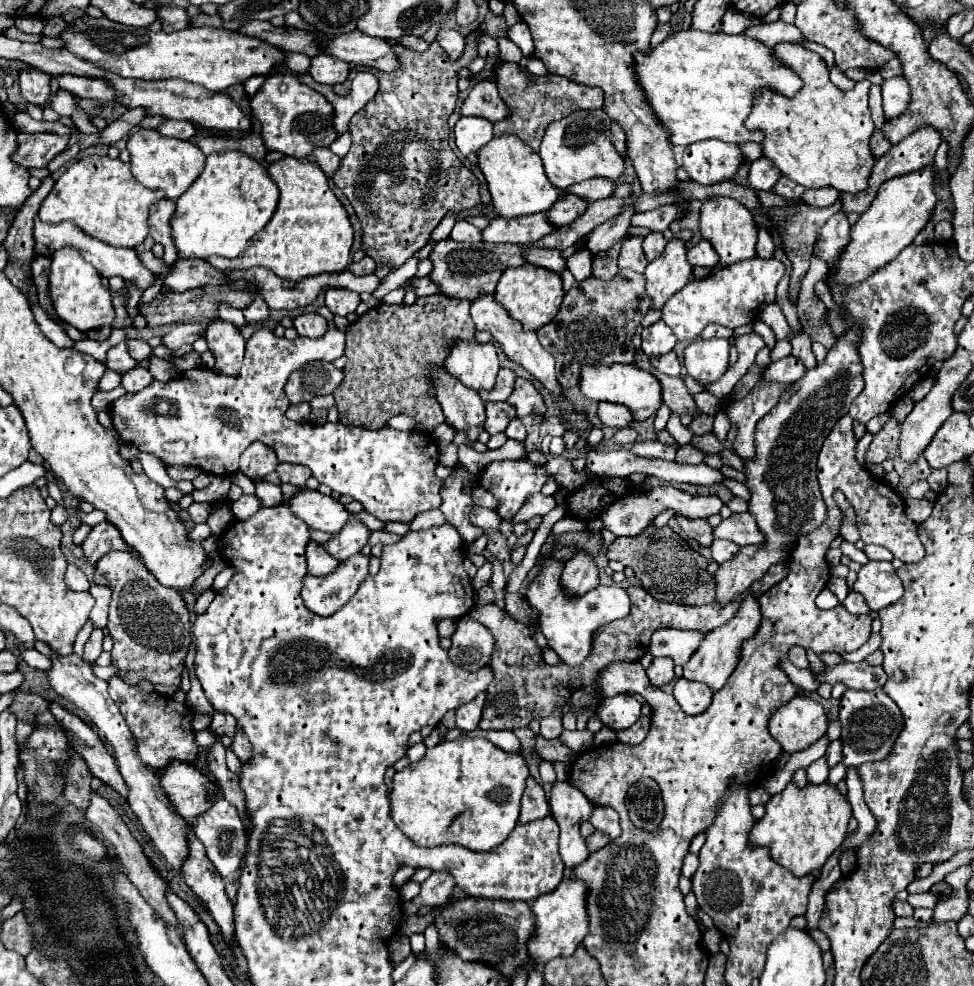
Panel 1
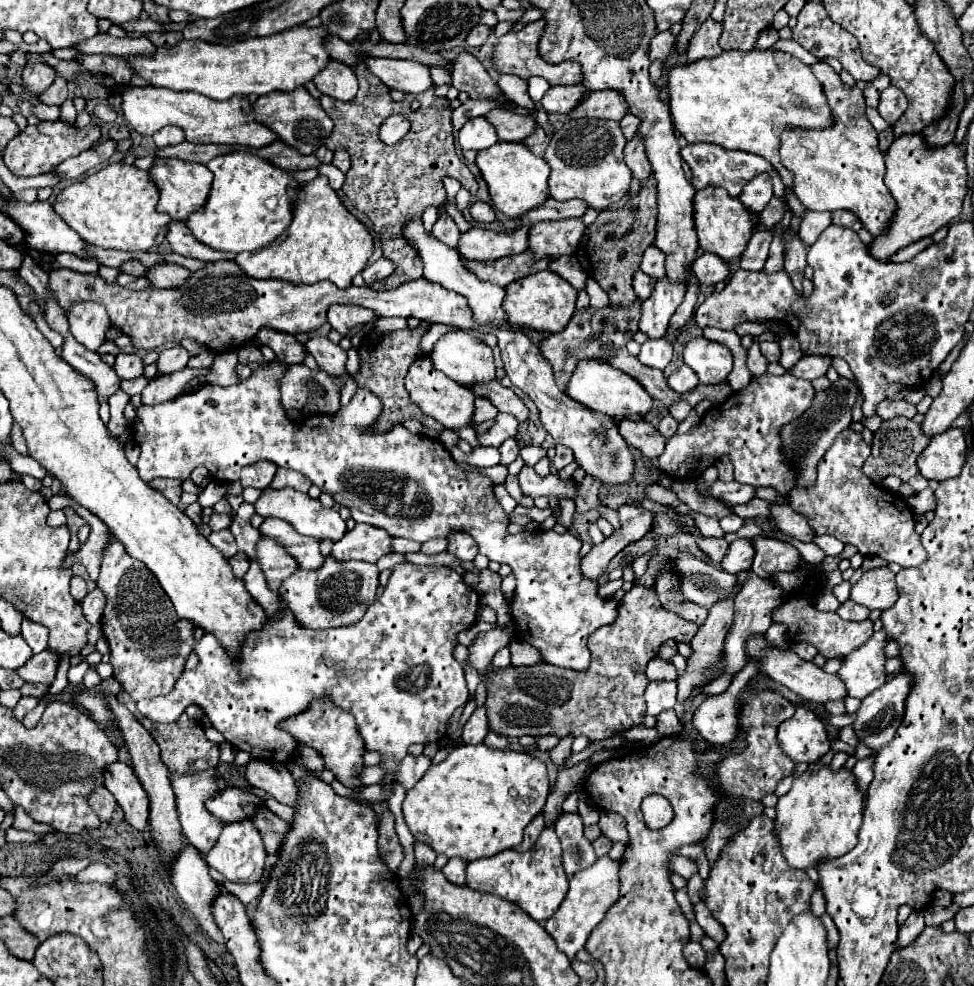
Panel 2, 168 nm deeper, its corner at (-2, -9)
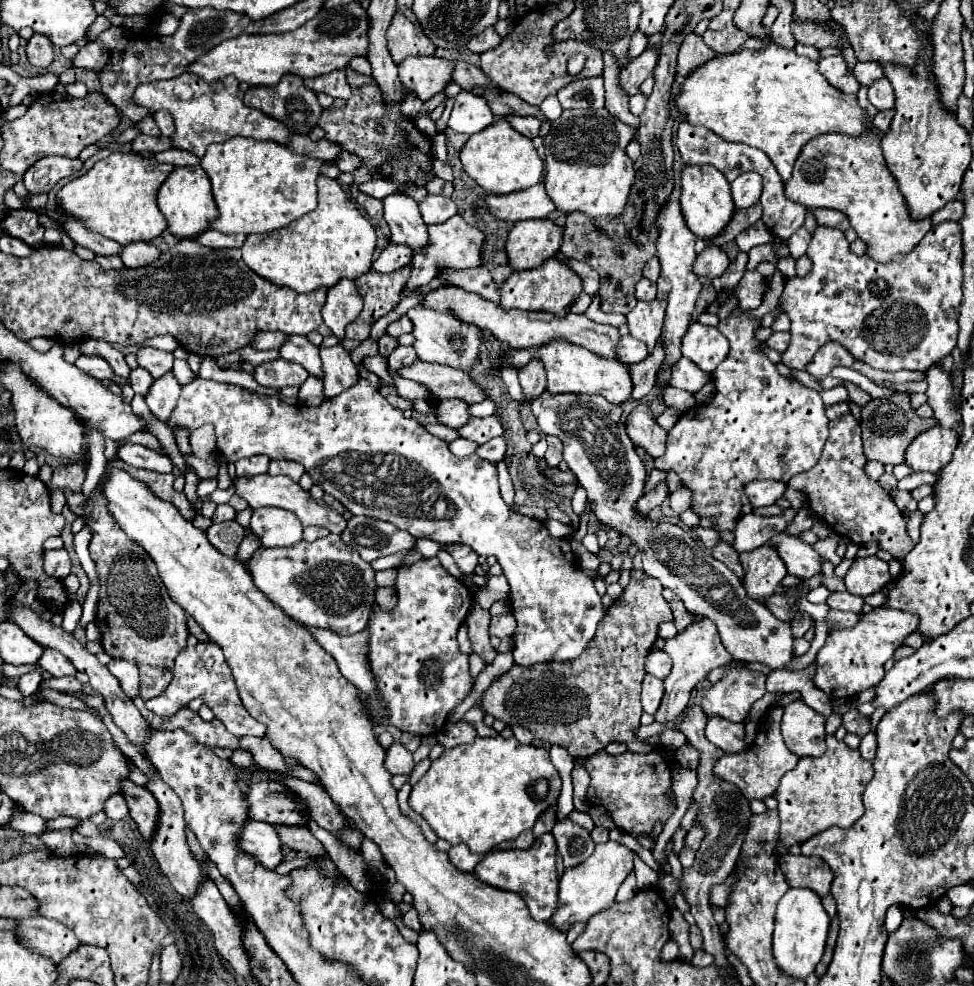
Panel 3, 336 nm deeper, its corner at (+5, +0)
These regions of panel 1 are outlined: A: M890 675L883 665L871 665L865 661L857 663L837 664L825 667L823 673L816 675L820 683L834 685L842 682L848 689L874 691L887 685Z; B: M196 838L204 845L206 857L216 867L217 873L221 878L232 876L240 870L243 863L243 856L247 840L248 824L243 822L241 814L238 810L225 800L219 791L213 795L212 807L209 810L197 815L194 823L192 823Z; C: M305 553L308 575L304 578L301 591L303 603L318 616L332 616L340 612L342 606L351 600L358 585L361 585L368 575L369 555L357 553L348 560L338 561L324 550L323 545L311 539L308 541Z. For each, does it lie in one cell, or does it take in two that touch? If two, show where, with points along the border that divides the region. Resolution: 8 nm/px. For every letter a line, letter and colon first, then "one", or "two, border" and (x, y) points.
A: one
B: one
C: two, border (341, 561), (333, 571), (326, 575), (308, 575)

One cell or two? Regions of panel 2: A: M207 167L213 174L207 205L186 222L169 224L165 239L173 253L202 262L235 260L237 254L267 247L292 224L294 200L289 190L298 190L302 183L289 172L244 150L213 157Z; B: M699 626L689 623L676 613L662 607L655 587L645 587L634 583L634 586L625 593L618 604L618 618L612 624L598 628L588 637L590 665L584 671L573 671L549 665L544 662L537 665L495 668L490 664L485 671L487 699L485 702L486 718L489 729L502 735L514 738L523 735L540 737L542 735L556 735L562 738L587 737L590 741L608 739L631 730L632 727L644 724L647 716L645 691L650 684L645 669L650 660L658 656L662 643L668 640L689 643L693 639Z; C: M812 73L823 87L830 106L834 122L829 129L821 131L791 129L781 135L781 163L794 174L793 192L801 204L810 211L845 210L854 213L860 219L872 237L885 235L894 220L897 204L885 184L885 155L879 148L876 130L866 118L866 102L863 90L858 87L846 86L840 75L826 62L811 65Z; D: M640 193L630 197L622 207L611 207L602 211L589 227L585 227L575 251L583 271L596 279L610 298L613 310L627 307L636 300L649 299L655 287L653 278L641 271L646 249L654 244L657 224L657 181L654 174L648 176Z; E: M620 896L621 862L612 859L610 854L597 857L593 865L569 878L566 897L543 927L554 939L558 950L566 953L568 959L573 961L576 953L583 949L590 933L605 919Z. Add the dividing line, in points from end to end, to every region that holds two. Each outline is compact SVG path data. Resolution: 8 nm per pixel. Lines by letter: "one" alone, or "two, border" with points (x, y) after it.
A: two, border (185, 222), (187, 228), (199, 240), (217, 250), (236, 254)
B: one
C: one
D: two, border (640, 270), (633, 275), (632, 279), (633, 291), (639, 299)
E: one

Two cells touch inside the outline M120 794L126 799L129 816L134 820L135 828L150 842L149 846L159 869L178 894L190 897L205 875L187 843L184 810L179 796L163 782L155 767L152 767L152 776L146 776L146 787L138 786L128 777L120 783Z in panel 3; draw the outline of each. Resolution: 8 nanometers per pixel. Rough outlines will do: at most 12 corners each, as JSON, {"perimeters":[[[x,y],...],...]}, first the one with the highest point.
{"perimeters":[[[155,767],[146,787],[158,803],[149,841],[181,896],[205,875],[187,843],[183,805]],[[120,783],[129,816],[150,841],[158,825],[158,803],[147,787]]]}

